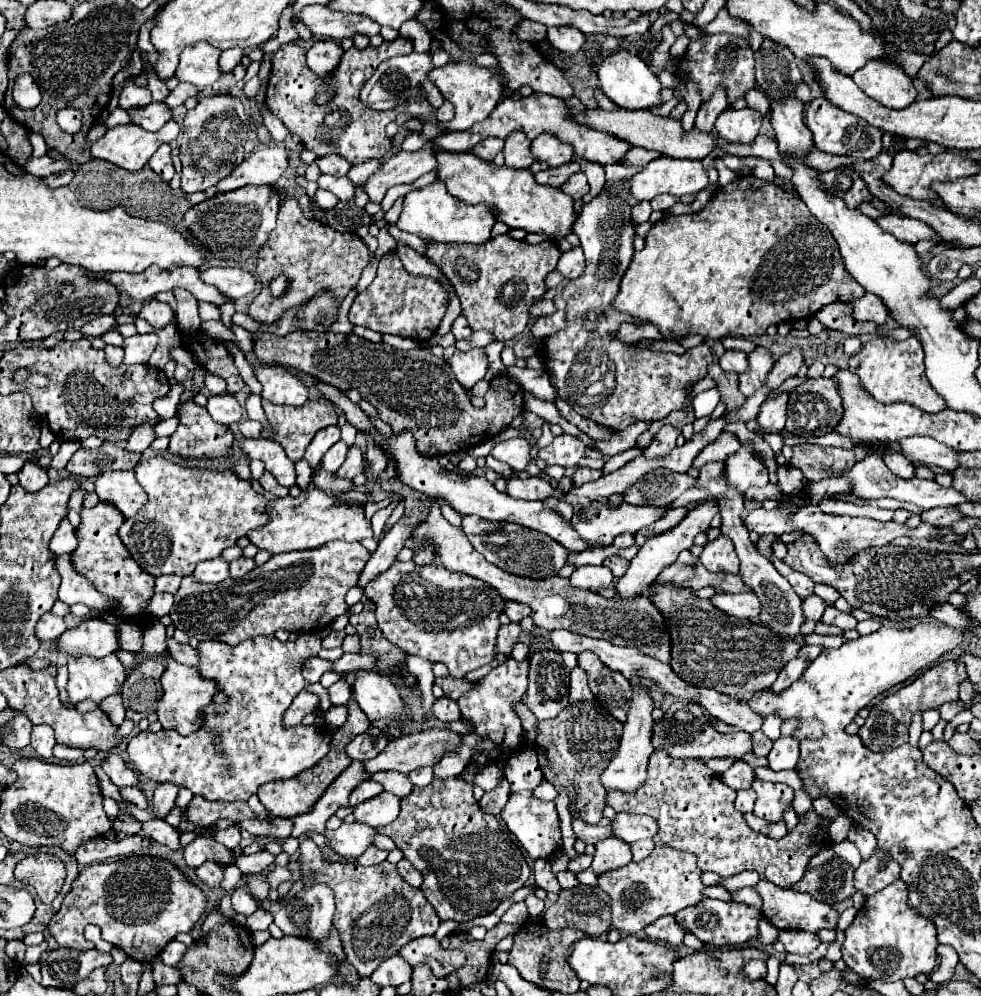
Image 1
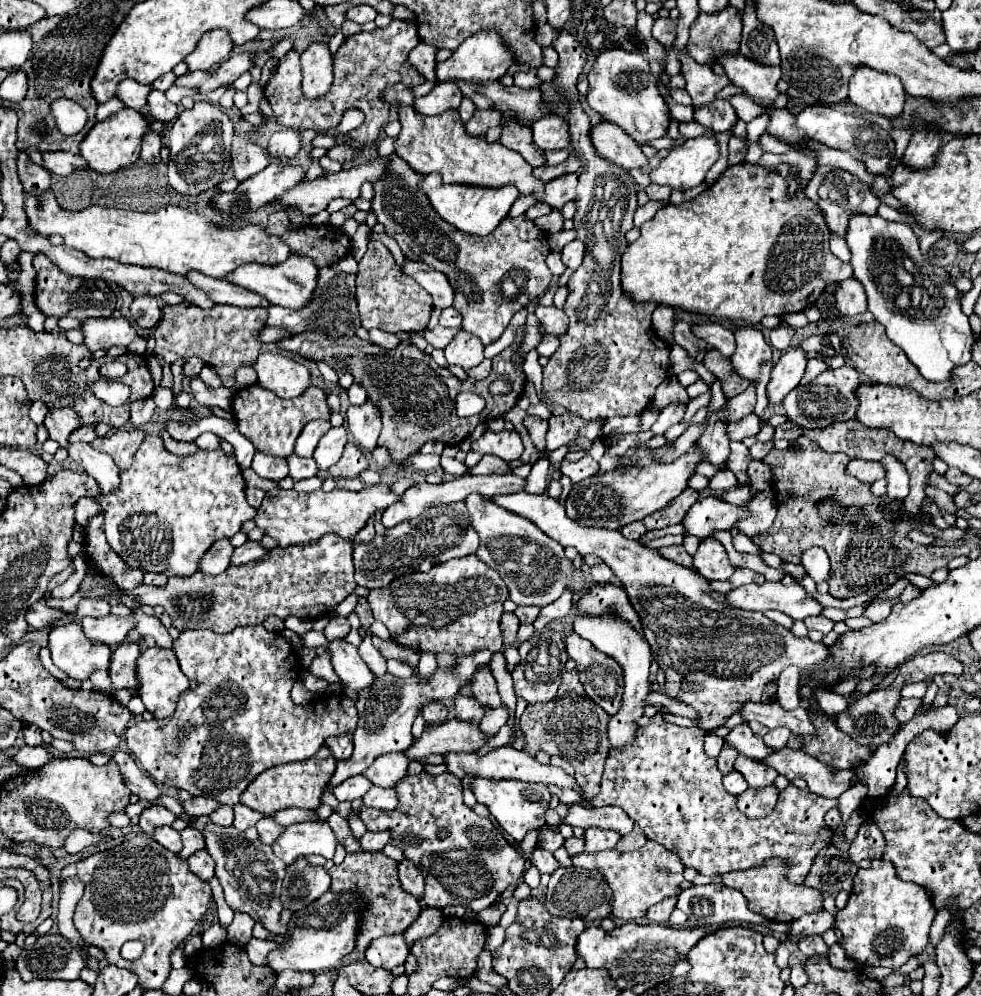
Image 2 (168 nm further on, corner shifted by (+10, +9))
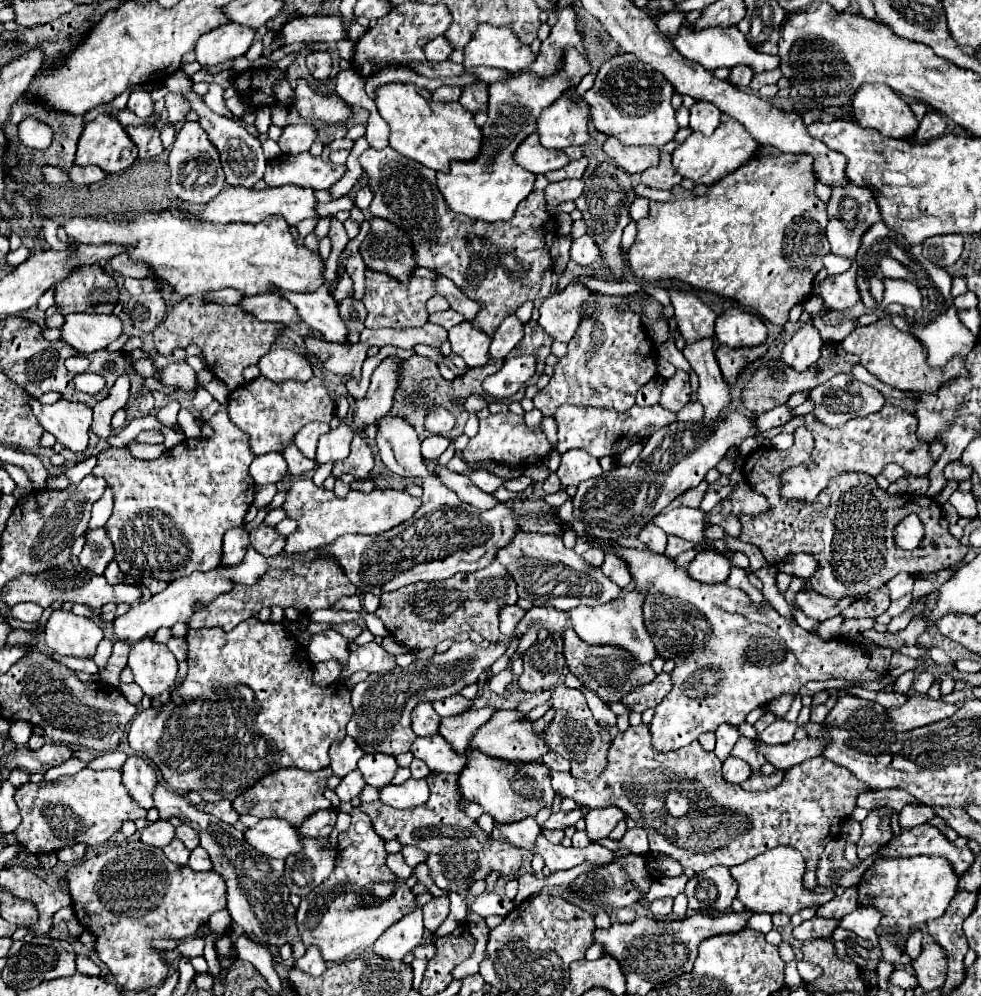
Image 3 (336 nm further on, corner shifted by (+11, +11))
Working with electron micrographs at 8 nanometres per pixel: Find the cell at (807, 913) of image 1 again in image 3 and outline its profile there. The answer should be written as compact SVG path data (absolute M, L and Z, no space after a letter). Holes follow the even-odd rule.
M773 848L767 850L765 854L759 854L757 858L733 866L731 868L731 876L737 880L739 884L739 894L737 898L745 904L745 908L753 910L753 912L767 912L767 914L787 914L793 916L795 912L809 908L813 904L825 904L829 900L833 900L833 890L829 892L821 892L815 894L813 890L803 888L801 876L803 876L803 856L795 850L795 848Z

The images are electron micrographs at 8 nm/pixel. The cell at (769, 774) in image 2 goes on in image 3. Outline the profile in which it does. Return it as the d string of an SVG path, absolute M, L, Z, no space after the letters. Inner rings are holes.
M739 736L737 744L731 750L731 756L737 756L737 758L745 760L747 764L751 764L753 772L759 772L759 768L765 762L765 758L757 752L757 740L751 740L751 738L745 738L745 736Z

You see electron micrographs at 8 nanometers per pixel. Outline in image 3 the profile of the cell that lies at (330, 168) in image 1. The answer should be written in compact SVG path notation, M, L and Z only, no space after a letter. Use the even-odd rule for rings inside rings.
M393 148L365 150L361 166L367 174L367 186L375 196L369 214L403 228L413 238L419 266L447 276L463 294L481 304L477 318L471 322L475 328L493 336L501 320L513 314L523 302L541 302L551 294L553 264L549 248L553 238L557 238L557 228L553 216L547 212L543 190L533 190L519 204L511 220L487 224L453 214L437 190L437 172L401 156Z

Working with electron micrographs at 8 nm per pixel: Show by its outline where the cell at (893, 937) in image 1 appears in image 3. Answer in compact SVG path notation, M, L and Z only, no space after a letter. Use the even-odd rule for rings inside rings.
M913 856L913 858L879 858L875 864L863 874L859 882L861 896L867 900L859 902L861 906L875 906L885 916L877 928L879 936L885 936L883 930L891 930L891 938L901 942L909 936L911 928L925 926L927 920L943 916L951 898L957 892L957 874L953 874L953 866L945 858L931 858L931 856Z

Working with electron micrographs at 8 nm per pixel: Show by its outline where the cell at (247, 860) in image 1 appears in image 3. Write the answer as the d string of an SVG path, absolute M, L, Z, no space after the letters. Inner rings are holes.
M281 818L259 820L257 826L245 830L245 840L259 852L269 858L287 858L301 850L299 830Z

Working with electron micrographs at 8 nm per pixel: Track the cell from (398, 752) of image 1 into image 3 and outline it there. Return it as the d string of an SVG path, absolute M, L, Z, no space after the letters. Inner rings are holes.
M519 710L495 712L487 724L483 724L481 728L475 730L469 744L477 746L479 750L483 750L489 756L497 756L497 758L505 758L505 760L521 760L521 762L539 760L543 754L549 752L549 746L545 742L545 730L535 732L533 722L527 720L527 716Z

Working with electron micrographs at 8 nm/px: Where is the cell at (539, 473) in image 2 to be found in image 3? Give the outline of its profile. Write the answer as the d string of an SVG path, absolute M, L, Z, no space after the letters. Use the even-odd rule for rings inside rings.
M519 476L519 478L515 478L515 480L509 480L509 482L505 482L503 486L507 488L507 490L511 490L511 492L523 492L527 486L531 486L533 484L533 480L531 478L527 478L527 476Z

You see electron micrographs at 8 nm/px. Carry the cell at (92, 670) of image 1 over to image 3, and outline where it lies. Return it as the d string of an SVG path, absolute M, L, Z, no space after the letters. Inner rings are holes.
M55 610L43 632L51 652L77 658L93 658L95 648L103 638L103 630L91 618L75 616L67 610Z

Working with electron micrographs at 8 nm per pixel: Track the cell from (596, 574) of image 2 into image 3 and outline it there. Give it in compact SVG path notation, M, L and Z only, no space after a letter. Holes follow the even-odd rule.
M611 552L605 556L605 562L603 562L601 570L603 570L605 576L609 576L621 588L625 588L633 580L633 576L629 574L629 566L625 564L625 560L621 556L617 556L617 554L611 554Z

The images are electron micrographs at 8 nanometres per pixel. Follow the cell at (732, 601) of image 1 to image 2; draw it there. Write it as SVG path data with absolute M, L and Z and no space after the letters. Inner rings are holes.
M764 582L764 584L746 584L724 594L726 602L732 608L740 610L780 610L794 620L804 620L806 616L818 616L822 606L808 596L808 592L800 584L784 586L780 582Z

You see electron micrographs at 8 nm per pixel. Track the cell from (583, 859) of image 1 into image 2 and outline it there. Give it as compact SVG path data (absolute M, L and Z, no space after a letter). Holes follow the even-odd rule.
M572 836L572 838L568 838L568 840L564 842L564 848L566 848L566 852L568 852L570 856L574 856L574 854L582 854L582 852L584 852L584 840Z

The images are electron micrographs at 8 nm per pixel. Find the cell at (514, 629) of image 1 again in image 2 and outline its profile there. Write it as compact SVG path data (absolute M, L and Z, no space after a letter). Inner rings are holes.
M504 612L502 614L502 620L500 620L500 628L502 628L502 638L504 638L504 644L514 644L516 642L516 632L518 632L518 618L514 616L514 612Z

